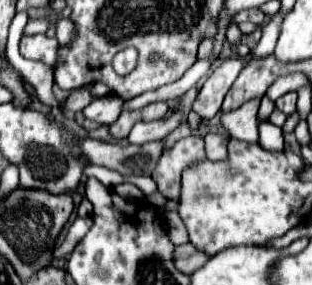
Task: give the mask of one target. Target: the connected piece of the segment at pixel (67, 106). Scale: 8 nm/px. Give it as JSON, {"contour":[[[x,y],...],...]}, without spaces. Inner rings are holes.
{"contour":[[[81,88],[81,90],[73,90],[71,94],[69,94],[69,98],[65,100],[65,104],[61,106],[61,112],[63,114],[67,114],[67,112],[79,112],[79,110],[83,110],[89,102],[93,102],[95,98],[91,98],[91,94],[89,94],[89,90],[87,88]]]}

